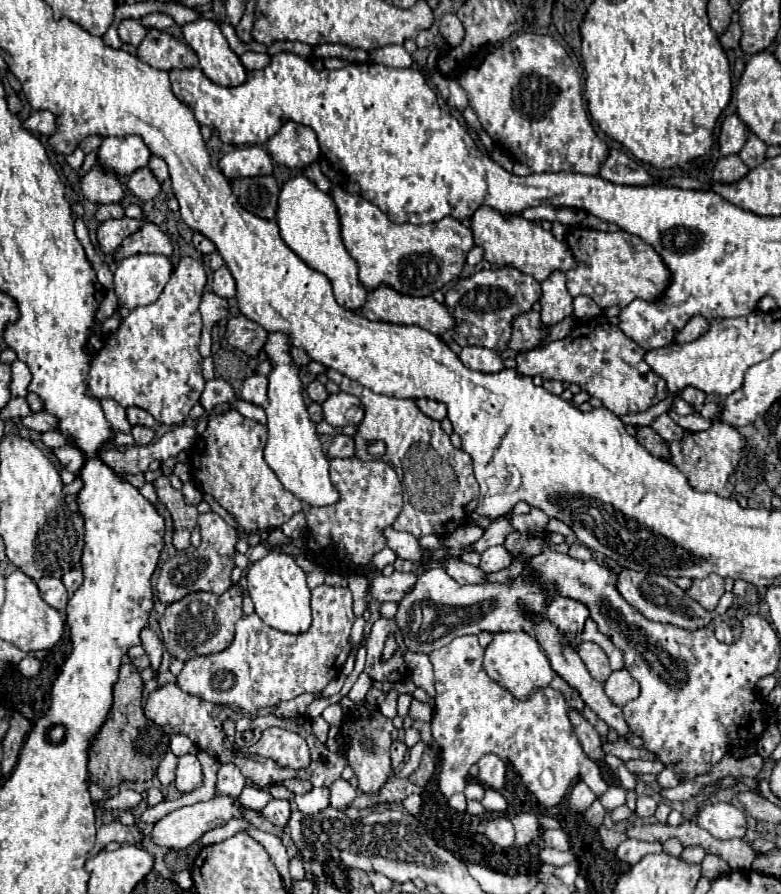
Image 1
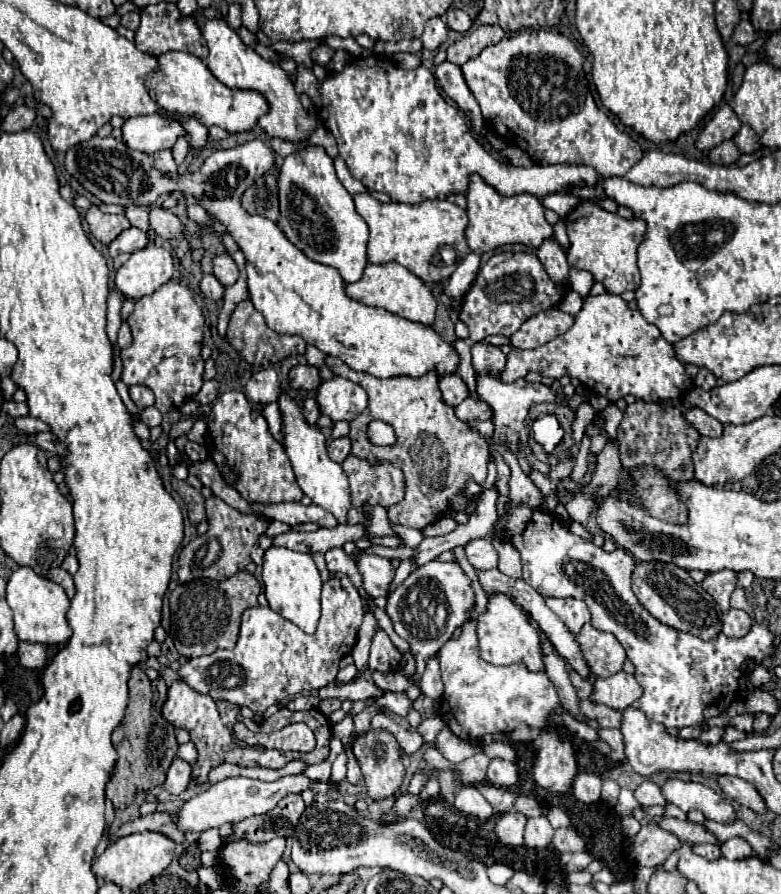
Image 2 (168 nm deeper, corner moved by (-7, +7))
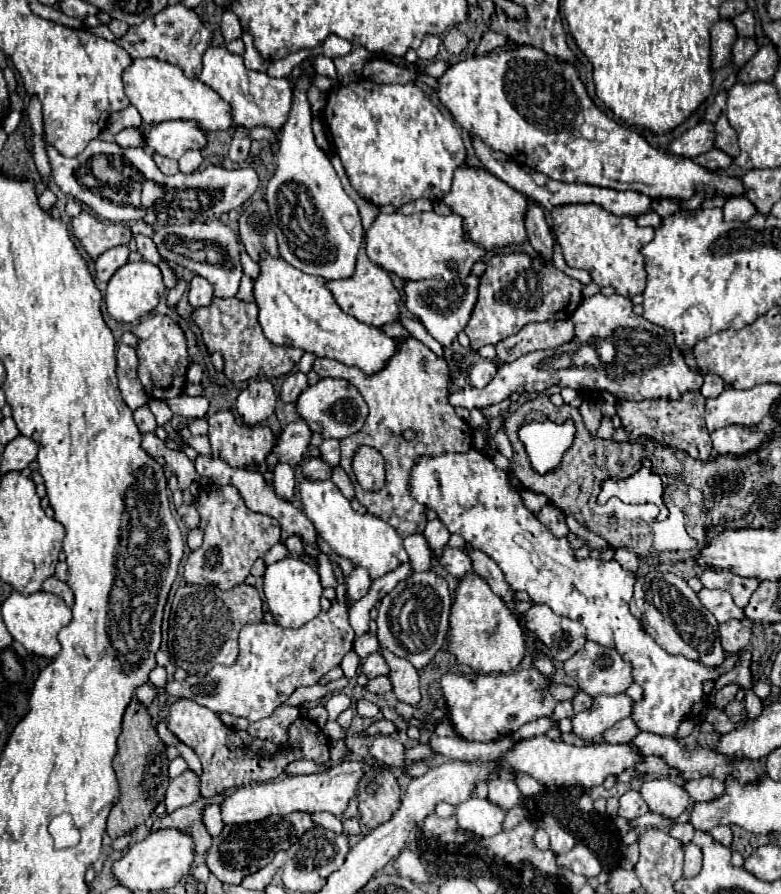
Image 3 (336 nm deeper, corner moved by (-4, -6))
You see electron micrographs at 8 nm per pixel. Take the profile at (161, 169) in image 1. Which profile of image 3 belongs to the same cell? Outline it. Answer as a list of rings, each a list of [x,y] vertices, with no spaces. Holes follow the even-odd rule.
[[[187,151],[187,153],[179,159],[179,171],[181,171],[181,173],[193,173],[201,163],[203,163],[203,157],[201,157],[199,151]]]

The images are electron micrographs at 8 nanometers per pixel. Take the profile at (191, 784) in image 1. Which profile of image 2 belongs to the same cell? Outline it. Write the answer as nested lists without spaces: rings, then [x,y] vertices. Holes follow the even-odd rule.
[[[186,742],[186,744],[180,744],[178,746],[178,754],[176,754],[178,758],[182,758],[182,760],[186,760],[188,764],[196,764],[196,758],[198,758],[198,754],[196,754],[196,746],[192,744],[192,742]]]

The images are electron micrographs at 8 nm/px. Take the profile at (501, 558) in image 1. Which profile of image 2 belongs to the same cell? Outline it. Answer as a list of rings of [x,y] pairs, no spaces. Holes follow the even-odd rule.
[[[488,538],[470,540],[466,546],[466,558],[476,570],[490,570],[498,566],[498,552],[494,550],[492,542]]]

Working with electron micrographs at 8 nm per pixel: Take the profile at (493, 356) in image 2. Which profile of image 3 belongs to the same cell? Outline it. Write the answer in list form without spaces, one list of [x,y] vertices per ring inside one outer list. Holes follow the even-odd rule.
[[[479,359],[477,363],[473,363],[473,367],[469,369],[469,381],[473,387],[481,389],[485,385],[491,383],[491,379],[495,377],[497,373],[497,365],[489,359]]]

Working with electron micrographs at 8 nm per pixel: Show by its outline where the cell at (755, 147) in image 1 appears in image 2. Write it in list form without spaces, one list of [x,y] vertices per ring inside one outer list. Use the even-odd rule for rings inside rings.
[[[742,124],[740,132],[732,138],[732,142],[738,146],[738,150],[742,154],[750,154],[750,152],[756,152],[760,148],[758,134],[754,130],[750,130],[750,126],[746,126],[746,124]]]

